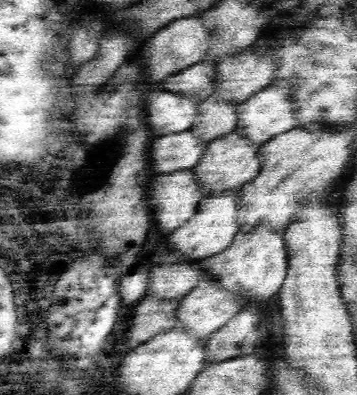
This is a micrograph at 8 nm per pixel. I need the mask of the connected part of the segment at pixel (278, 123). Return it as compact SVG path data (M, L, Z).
M267 86L244 104L238 103L235 134L260 146L274 135L294 129L294 101L282 90L280 86Z

